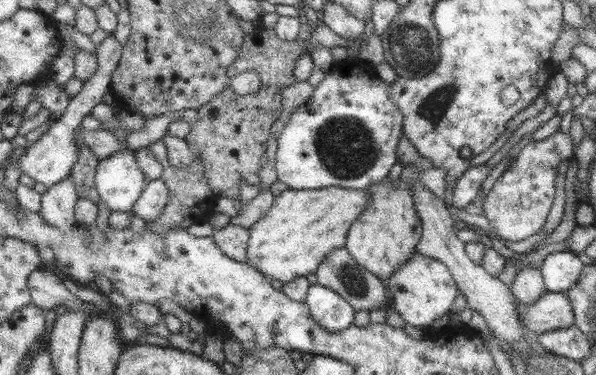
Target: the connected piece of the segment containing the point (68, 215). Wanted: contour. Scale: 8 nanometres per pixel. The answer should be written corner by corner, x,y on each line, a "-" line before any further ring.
69,177
42,195
39,215
44,223
51,225
53,229
61,229
67,233
69,229
79,226
75,215
79,201
78,189
73,178

